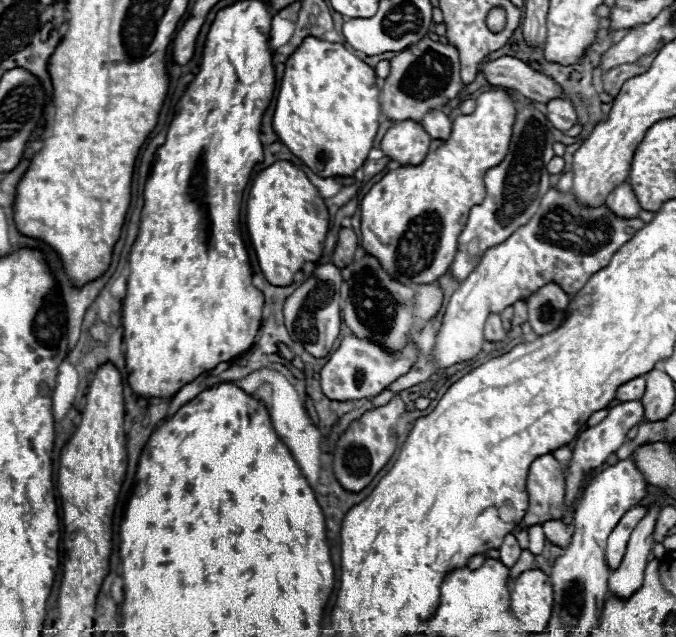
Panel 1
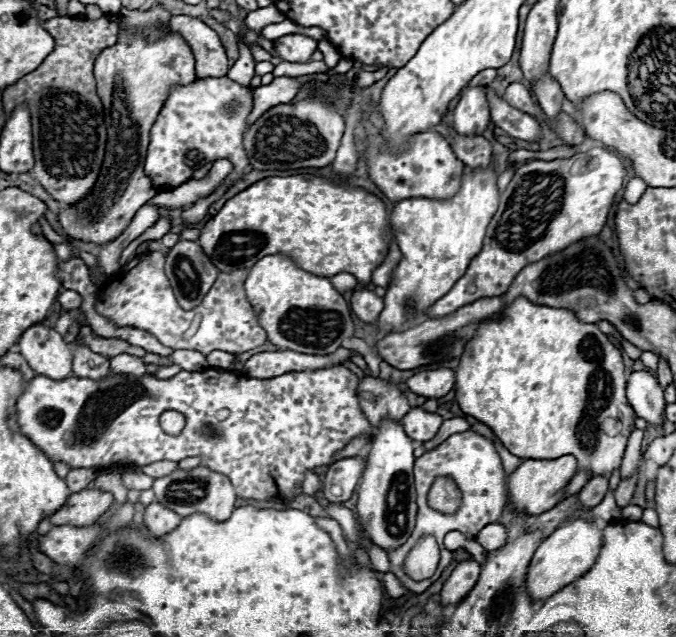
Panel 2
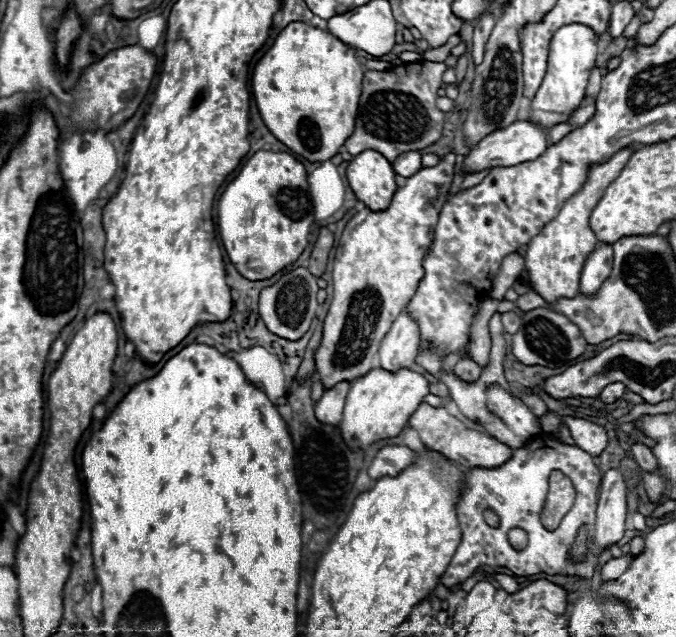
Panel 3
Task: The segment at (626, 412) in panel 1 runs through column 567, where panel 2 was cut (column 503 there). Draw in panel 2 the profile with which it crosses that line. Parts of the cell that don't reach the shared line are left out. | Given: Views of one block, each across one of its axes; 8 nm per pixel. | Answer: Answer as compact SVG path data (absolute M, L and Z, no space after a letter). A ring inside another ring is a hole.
M460 432L460 434L452 434L446 442L442 442L440 446L436 446L434 450L430 452L424 452L420 458L414 460L414 484L416 484L416 504L418 504L418 516L416 516L416 528L412 532L412 536L406 540L404 546L400 546L398 550L392 550L388 556L390 556L390 572L410 590L410 592L424 592L432 582L436 582L442 574L442 570L454 560L454 556L458 552L462 552L464 548L460 550L446 550L442 540L448 532L452 530L458 530L464 534L466 540L472 540L484 526L492 524L492 522L498 522L498 518L502 516L502 510L506 506L506 474L504 474L504 468L502 468L502 462L500 462L500 456L494 448L494 444L490 440L486 440L484 436L476 434L476 432ZM436 476L452 476L452 480L458 484L460 492L462 492L462 506L456 514L452 516L444 516L432 508L426 506L426 490L430 488L432 480ZM422 536L434 536L436 542L438 542L438 548L440 548L440 564L438 564L438 570L434 572L432 578L428 580L412 580L406 576L404 572L404 560L408 556L408 552L416 546L416 542L422 538Z

